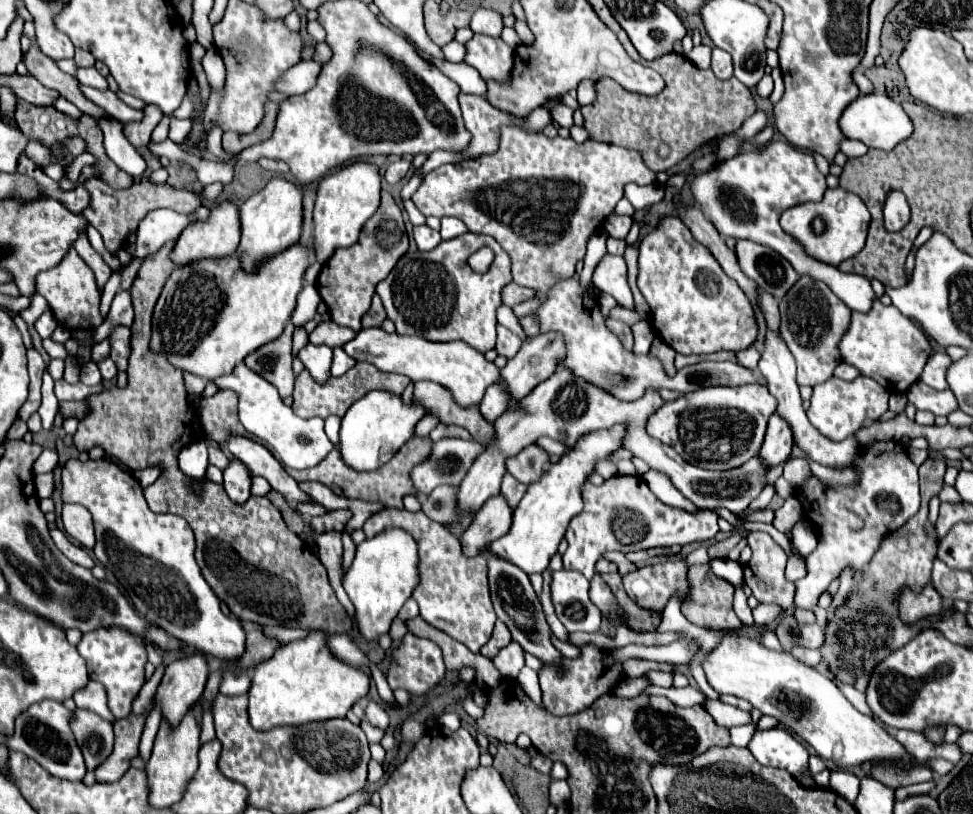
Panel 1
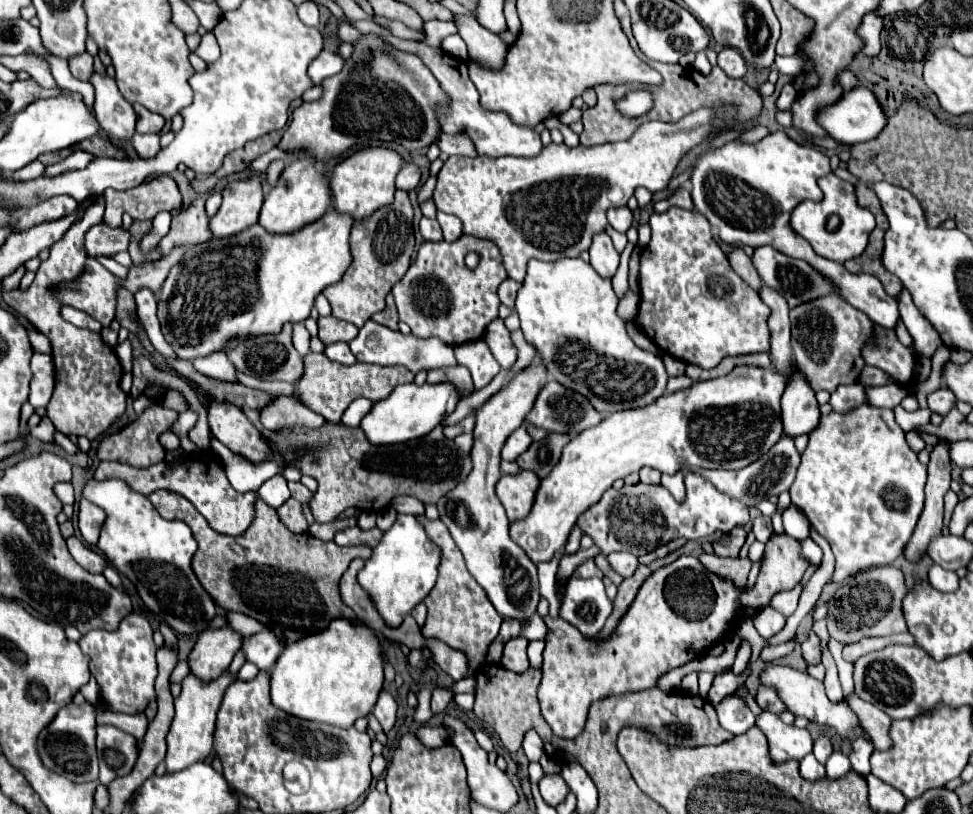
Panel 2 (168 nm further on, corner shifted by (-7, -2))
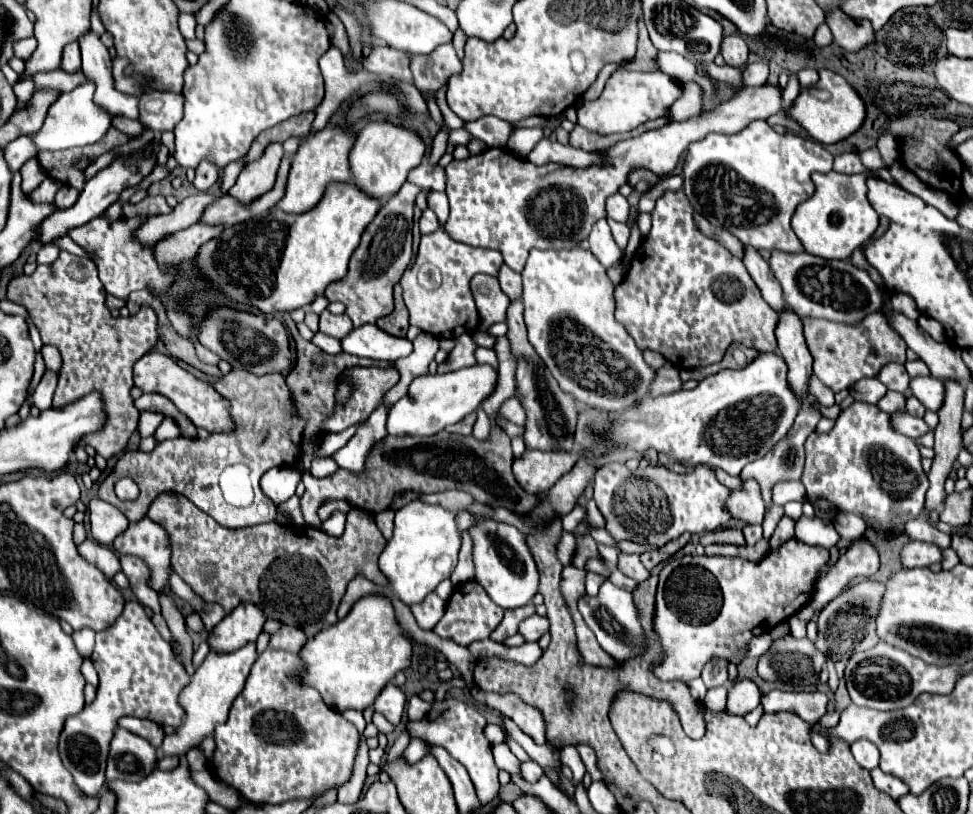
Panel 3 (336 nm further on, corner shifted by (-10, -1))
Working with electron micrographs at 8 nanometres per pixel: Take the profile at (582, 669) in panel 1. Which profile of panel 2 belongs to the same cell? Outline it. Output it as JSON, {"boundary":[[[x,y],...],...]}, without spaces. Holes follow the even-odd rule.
{"boundary":[[[775,532],[766,543],[762,560],[754,587],[738,589],[732,581],[708,573],[696,557],[678,557],[644,581],[616,633],[600,643],[584,637],[562,617],[542,617],[548,633],[544,639],[544,673],[538,687],[538,699],[542,715],[554,735],[574,739],[584,729],[592,701],[608,695],[622,695],[626,691],[650,689],[668,671],[704,657],[716,641],[722,643],[730,635],[732,625],[738,619],[738,603],[742,609],[766,609],[770,599],[780,591],[792,589],[810,565],[800,555],[800,541]]]}

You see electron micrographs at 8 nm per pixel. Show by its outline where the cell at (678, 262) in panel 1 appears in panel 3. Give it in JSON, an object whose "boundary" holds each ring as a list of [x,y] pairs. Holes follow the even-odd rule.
{"boundary":[[[683,190],[665,192],[657,200],[651,212],[653,228],[641,242],[625,280],[615,286],[615,318],[625,324],[641,350],[657,350],[677,368],[717,364],[731,342],[775,352],[777,312],[759,296],[745,264],[707,238],[697,228],[693,214]]]}

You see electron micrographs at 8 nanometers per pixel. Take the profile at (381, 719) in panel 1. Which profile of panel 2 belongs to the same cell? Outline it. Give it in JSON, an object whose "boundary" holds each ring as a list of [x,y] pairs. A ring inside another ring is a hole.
{"boundary":[[[382,689],[380,697],[378,697],[378,703],[372,709],[372,715],[380,721],[384,733],[388,733],[394,727],[394,723],[396,723],[396,711],[398,711],[396,699],[386,689]]]}

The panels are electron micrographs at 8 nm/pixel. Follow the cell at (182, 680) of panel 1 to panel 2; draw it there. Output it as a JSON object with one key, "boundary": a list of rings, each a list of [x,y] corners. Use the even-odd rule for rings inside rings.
{"boundary":[[[232,627],[206,629],[198,635],[188,657],[190,669],[204,681],[220,677],[232,663],[232,657],[242,647],[242,635]]]}

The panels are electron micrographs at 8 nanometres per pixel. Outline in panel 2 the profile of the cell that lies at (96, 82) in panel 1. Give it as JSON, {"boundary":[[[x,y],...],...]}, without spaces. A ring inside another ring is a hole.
{"boundary":[[[86,51],[86,53],[80,53],[76,57],[70,57],[68,59],[68,67],[70,67],[70,73],[80,79],[80,81],[88,81],[90,75],[92,75],[92,55]]]}

